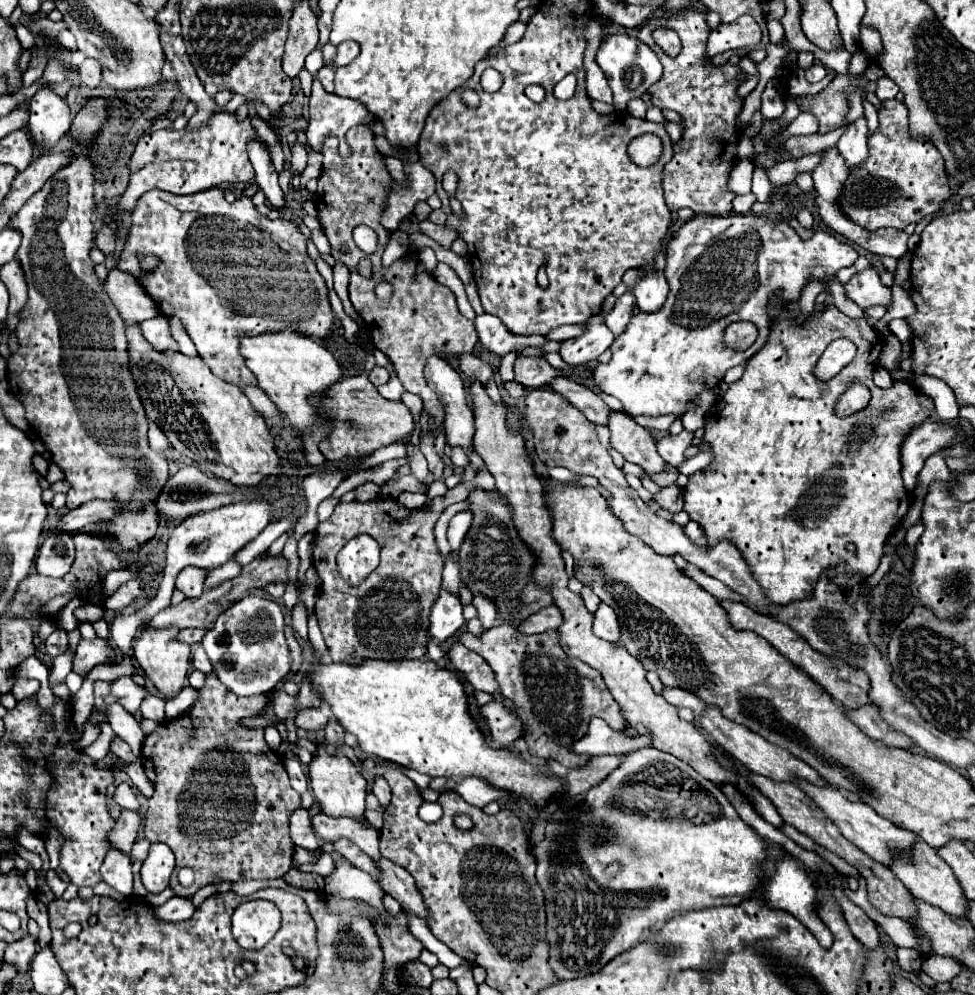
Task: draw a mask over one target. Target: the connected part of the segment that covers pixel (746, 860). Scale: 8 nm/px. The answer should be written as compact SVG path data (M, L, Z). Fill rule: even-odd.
M654 747L632 751L610 777L588 791L584 803L590 811L580 811L576 821L550 819L546 839L536 843L532 851L538 859L536 879L546 895L550 967L558 977L582 977L586 967L604 967L610 959L644 939L648 931L664 927L676 915L694 909L740 905L754 895L772 909L788 911L812 931L822 947L832 947L834 937L818 919L816 883L806 867L798 859L784 855L774 863L774 873L766 875L762 871L762 863L768 857L766 841L738 817L724 793L688 763Z

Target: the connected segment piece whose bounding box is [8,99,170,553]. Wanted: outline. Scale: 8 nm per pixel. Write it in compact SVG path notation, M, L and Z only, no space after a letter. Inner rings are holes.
M88 99L80 113L72 121L70 139L78 147L72 147L72 161L64 169L60 169L52 179L44 183L44 187L32 195L24 207L8 221L8 227L20 231L22 245L16 253L18 263L24 271L28 283L28 303L24 305L24 319L16 325L18 351L8 357L8 385L12 395L16 395L24 409L26 421L38 433L38 437L46 443L52 453L52 461L66 473L66 481L72 489L66 495L66 507L76 509L92 499L114 499L126 503L122 513L112 517L110 525L102 535L108 535L120 543L120 551L136 553L148 541L154 539L158 529L158 515L126 515L128 511L136 511L136 505L144 507L156 501L156 495L164 489L168 481L168 463L166 457L150 451L148 445L148 419L144 413L144 405L140 403L140 395L136 391L136 383L132 383L132 373L128 367L128 339L124 333L124 321L118 309L112 305L104 287L100 287L100 279L94 273L94 263L90 259L90 251L94 247L94 163L88 159L86 147L92 143L96 131L106 123L108 107L106 99Z

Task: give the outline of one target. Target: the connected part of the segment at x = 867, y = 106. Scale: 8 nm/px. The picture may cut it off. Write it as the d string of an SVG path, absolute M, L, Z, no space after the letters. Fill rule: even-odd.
M864 99L862 105L864 105L864 117L866 117L866 121L868 121L868 129L870 129L870 133L872 133L872 131L878 127L878 113L876 113L876 107L874 107L868 99Z

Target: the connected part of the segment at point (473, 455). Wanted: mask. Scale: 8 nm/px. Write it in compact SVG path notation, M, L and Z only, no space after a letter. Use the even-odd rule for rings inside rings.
M432 355L426 361L426 367L424 367L424 379L444 403L444 409L446 409L446 439L448 439L450 447L462 447L470 455L470 463L476 465L476 469L480 471L484 467L484 461L480 459L480 455L476 453L474 443L472 443L472 437L474 437L474 415L472 415L472 411L468 409L468 403L466 403L466 389L464 389L462 377L444 359L440 359L438 355Z

